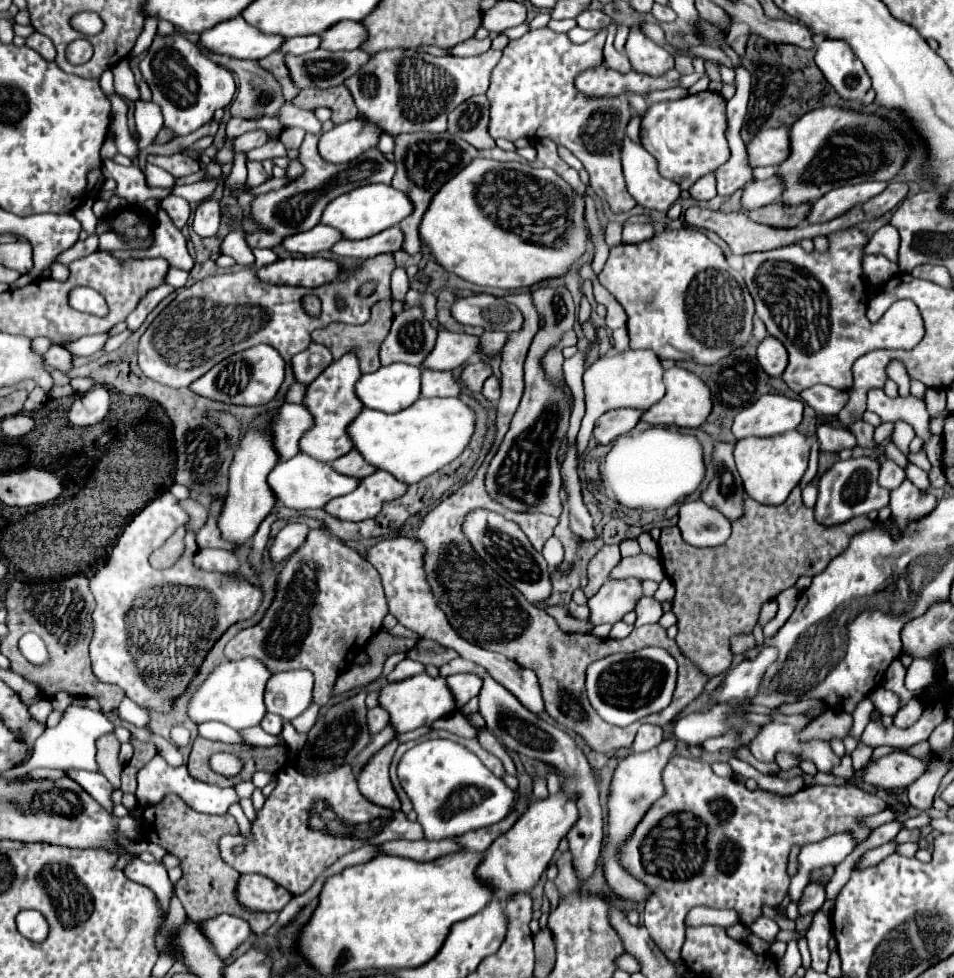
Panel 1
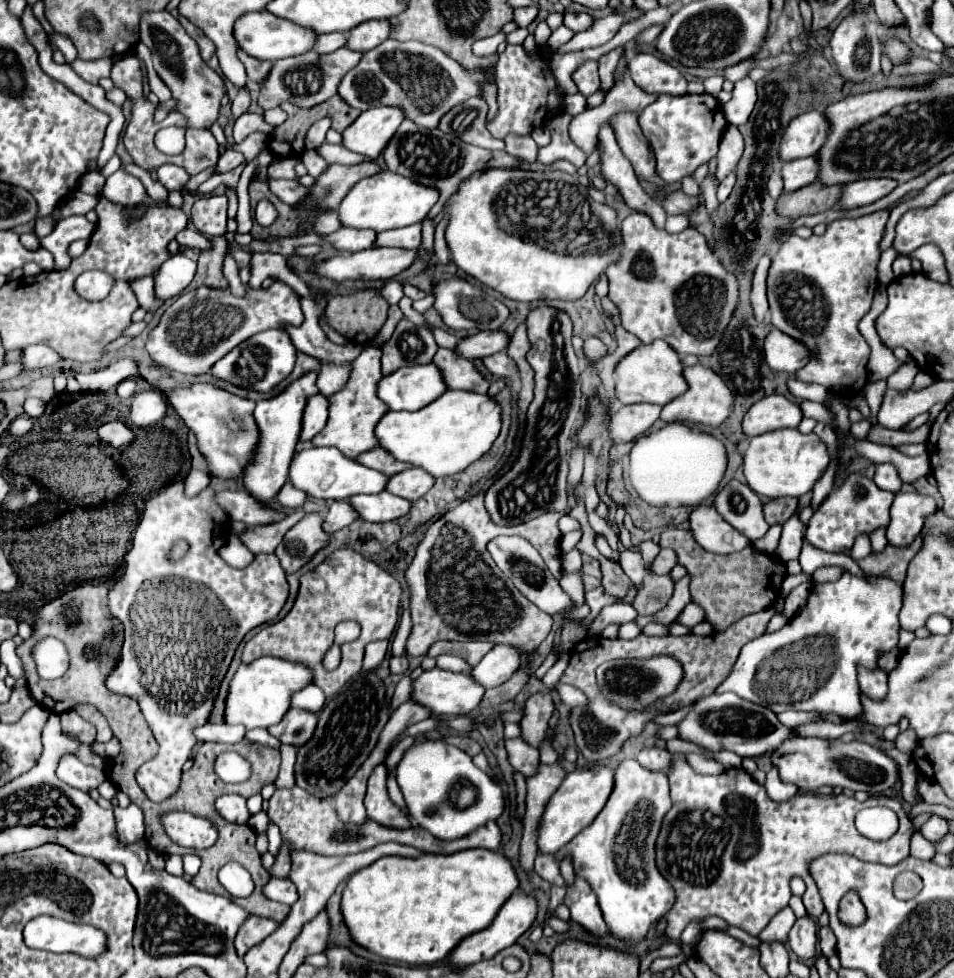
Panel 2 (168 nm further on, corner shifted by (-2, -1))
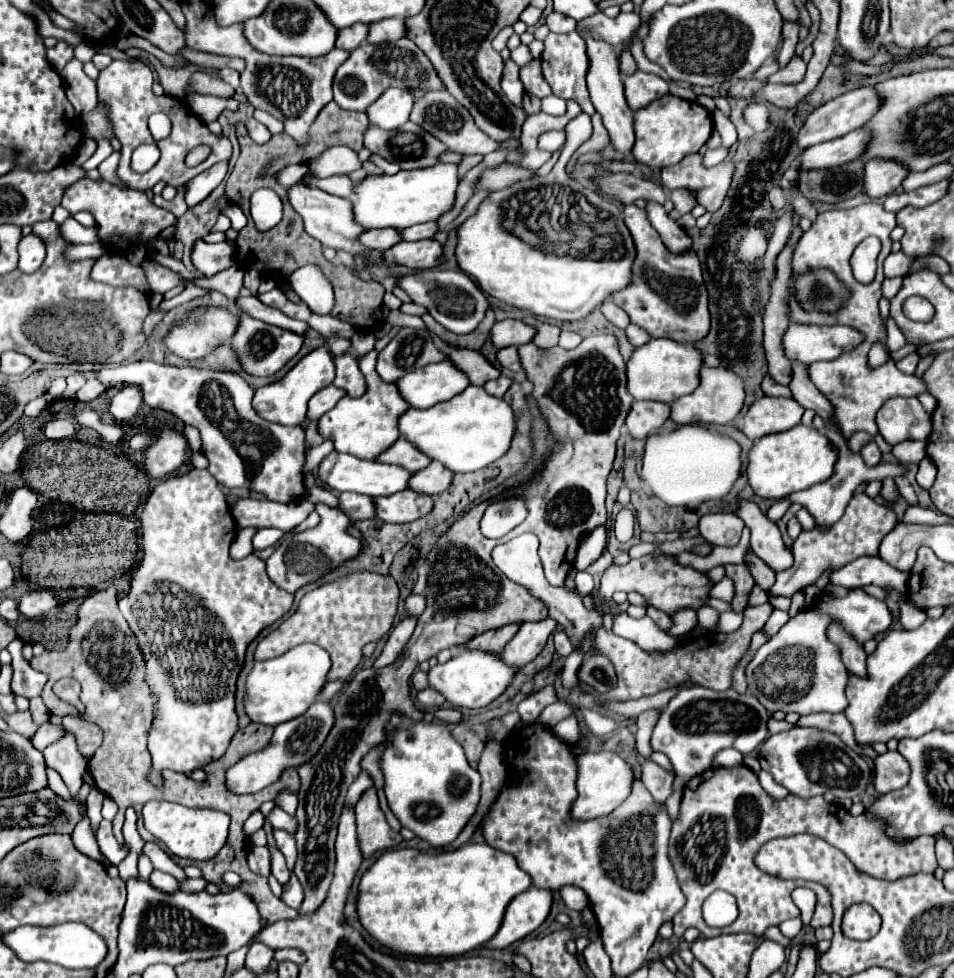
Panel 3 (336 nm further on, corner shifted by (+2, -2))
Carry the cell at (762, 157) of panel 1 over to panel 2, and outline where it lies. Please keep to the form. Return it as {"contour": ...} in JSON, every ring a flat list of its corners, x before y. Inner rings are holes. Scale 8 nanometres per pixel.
{"contour":[[808,111,790,121,780,141,780,157,784,161,818,153,822,141,830,137,830,121,822,111]]}

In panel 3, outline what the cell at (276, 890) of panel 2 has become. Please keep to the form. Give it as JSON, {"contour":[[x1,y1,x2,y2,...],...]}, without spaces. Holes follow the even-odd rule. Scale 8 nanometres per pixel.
{"contour":[[292,874,290,876,290,880,282,886,282,902,284,904,288,904,290,908,294,908,294,910,298,910,298,906,302,904,302,898,304,898,304,894,302,894,302,886,300,886,300,882,298,882,298,878]]}

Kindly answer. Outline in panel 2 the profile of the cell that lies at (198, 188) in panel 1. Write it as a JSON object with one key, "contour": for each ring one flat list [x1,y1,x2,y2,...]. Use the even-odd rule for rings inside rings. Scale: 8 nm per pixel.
{"contour":[[122,163,122,167,124,167,130,175,134,175,134,177,138,177,138,179,142,181,142,185,146,187,146,191,148,191,148,195,150,195,152,199,156,199,156,201,166,199,168,191,166,191,158,181,152,181,152,177,150,177,144,169,138,169,134,163]]}

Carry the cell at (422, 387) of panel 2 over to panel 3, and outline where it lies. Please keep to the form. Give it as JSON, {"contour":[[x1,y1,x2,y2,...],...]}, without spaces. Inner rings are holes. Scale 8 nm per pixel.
{"contour":[[448,360,418,368,396,380,400,396,412,408,430,408,460,394,468,384,468,378]]}

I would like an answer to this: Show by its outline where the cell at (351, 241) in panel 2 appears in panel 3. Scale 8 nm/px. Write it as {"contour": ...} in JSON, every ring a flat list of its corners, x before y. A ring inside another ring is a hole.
{"contour":[[380,228,380,230,364,230,358,236,358,242,370,250,386,250,390,246,394,246,396,242,400,242,402,238,398,238,398,230,390,230,390,228]]}

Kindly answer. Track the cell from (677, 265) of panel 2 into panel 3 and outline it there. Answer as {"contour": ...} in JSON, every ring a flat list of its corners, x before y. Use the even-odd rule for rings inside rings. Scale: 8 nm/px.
{"contour":[[632,204,624,208,624,222,634,238,636,258,630,284,620,292,610,294,610,300,630,316,632,324,646,330,652,338,670,338,686,346,704,340,710,330,708,290,694,250,688,248,684,254,670,252,662,244,658,232,650,226,646,212]]}

